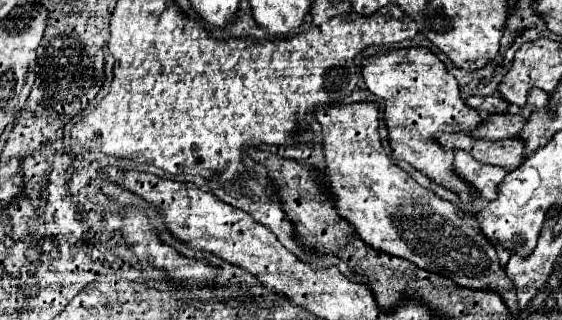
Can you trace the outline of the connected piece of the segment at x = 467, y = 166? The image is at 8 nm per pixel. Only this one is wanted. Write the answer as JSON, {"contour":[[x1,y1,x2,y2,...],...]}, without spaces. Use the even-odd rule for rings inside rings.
{"contour":[[455,150,453,172,457,176,461,176,473,190,477,190,479,196,485,200,497,198,497,186,507,174,505,168,481,164,481,162,473,160,467,152,461,152,461,150]]}

